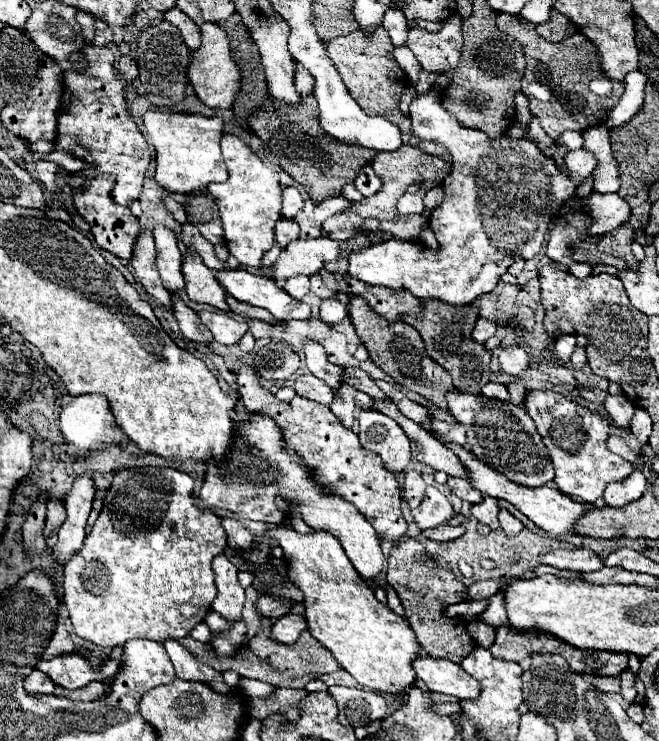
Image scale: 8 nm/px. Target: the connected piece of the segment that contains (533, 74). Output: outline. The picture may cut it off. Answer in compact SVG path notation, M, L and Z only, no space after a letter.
M498 14L496 24L502 32L516 38L520 42L520 46L524 48L524 52L526 52L528 66L526 66L524 78L522 78L522 92L530 100L532 114L540 118L540 124L542 124L544 132L554 140L556 148L552 150L552 158L556 162L564 164L564 156L566 156L568 148L560 140L562 132L564 130L582 132L590 126L604 124L604 120L608 118L608 112L616 106L618 98L624 92L624 82L614 82L614 88L612 88L610 96L598 96L588 88L588 84L594 78L604 78L606 74L600 66L598 48L592 42L588 42L588 38L580 32L576 32L568 40L552 44L552 42L540 38L538 32L536 32L536 26L528 20L524 20L522 16Z

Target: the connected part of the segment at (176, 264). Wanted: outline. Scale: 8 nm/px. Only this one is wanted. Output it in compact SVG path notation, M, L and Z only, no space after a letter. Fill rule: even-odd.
M158 224L154 228L154 240L156 240L156 264L160 272L160 280L164 280L164 288L170 292L178 292L184 288L182 278L182 254L178 250L176 236L170 228L164 224Z

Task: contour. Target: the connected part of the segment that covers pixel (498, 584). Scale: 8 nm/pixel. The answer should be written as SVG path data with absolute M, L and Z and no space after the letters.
M496 578L496 580L482 580L482 582L476 582L468 588L468 598L472 600L478 600L478 598L490 598L494 596L502 586L504 586L506 578Z

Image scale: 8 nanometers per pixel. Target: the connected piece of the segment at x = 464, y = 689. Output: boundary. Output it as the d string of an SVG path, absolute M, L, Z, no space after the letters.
M420 656L420 660L414 662L414 670L426 690L448 694L458 700L474 700L480 696L480 684L468 672L464 672L462 666L450 660Z

